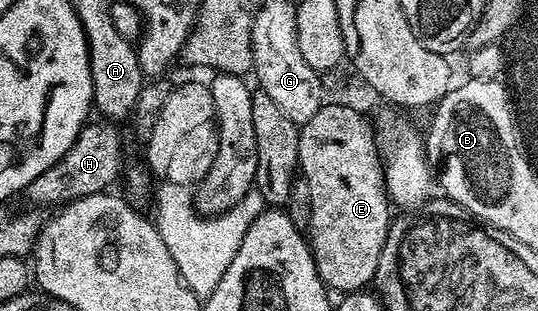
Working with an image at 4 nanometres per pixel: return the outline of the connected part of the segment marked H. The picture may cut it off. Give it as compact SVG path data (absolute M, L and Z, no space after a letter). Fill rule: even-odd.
M109 121L93 122L86 122L77 134L71 149L67 149L62 159L55 161L51 169L39 173L39 177L35 177L35 181L31 181L31 185L25 187L23 198L29 202L26 204L37 209L53 206L56 208L58 205L69 204L74 199L83 198L85 195L104 192L113 187L111 185L117 178L117 182L122 178L121 151L113 147L114 124Z

